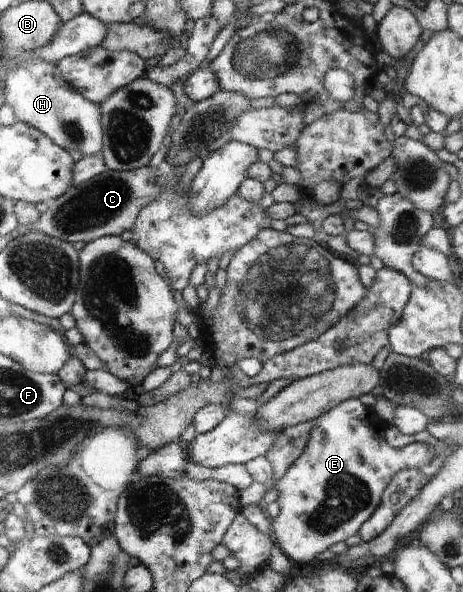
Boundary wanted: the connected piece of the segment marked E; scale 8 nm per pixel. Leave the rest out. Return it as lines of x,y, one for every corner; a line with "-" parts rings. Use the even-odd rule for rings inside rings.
360,398
342,400
336,407
313,420
313,428
304,449
276,485
280,491
277,499
280,512
271,519
274,529
272,539
291,563
298,563
299,571
314,565
315,557
322,551
358,533
359,527
376,511
383,491
394,474
407,467
426,465
432,459
431,447
422,442
403,447
391,446
385,438
388,426
374,409
362,404

